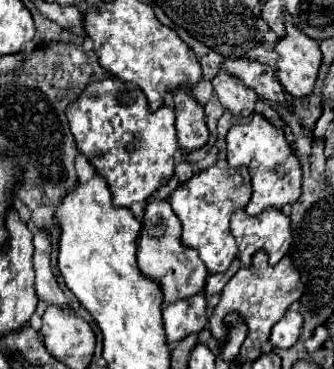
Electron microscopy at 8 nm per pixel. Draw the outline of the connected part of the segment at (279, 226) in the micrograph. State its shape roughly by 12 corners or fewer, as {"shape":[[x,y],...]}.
{"shape":[[283,209],[231,217],[231,233],[243,265],[259,249],[269,265],[291,245],[291,219]]}

